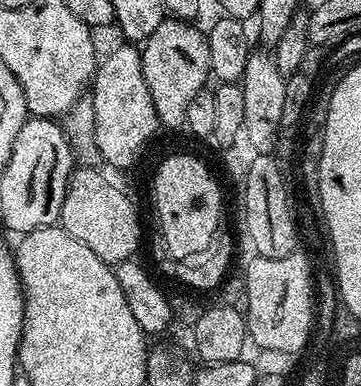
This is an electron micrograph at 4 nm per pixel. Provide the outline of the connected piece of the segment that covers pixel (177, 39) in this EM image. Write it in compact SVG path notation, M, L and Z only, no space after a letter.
M166 17L140 48L143 81L147 81L157 122L162 128L184 128L187 105L191 105L191 101L200 91L206 90L208 83L205 82L210 82L211 79L211 53L205 40L206 32L193 26L197 25L183 19Z

